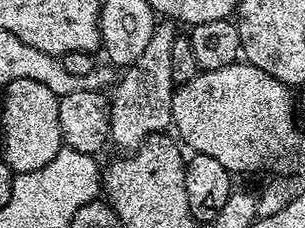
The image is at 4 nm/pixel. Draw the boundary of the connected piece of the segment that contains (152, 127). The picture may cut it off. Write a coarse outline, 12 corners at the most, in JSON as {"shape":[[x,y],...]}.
{"shape":[[175,23],[111,89],[110,140],[135,150],[172,128]]}

